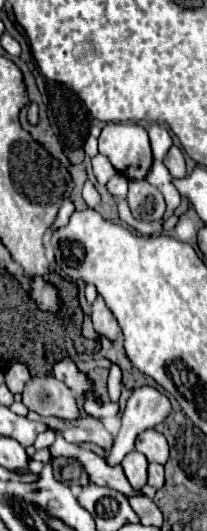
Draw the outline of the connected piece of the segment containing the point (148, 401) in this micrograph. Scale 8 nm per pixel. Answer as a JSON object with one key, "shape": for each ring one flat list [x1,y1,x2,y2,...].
{"shape":[[144,386,144,390,136,388,128,398,128,404,122,416,122,428,112,448,106,454,108,464,120,464,122,458,134,450,134,438,140,432,164,422,168,414,170,414,170,400,162,392,150,386]]}

